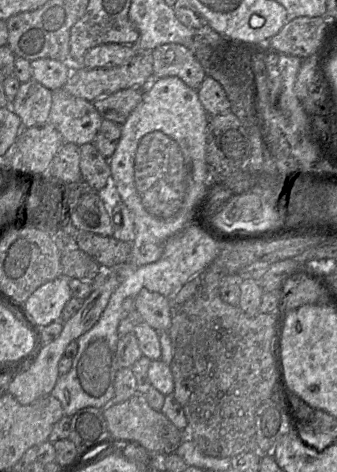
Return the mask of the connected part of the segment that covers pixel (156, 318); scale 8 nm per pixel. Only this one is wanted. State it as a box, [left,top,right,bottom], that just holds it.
[135,289,171,331]

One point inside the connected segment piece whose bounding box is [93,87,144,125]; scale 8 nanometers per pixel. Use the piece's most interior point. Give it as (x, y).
(117, 107)

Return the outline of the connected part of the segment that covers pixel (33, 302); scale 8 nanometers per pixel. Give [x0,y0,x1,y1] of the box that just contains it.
[24,275,72,327]

